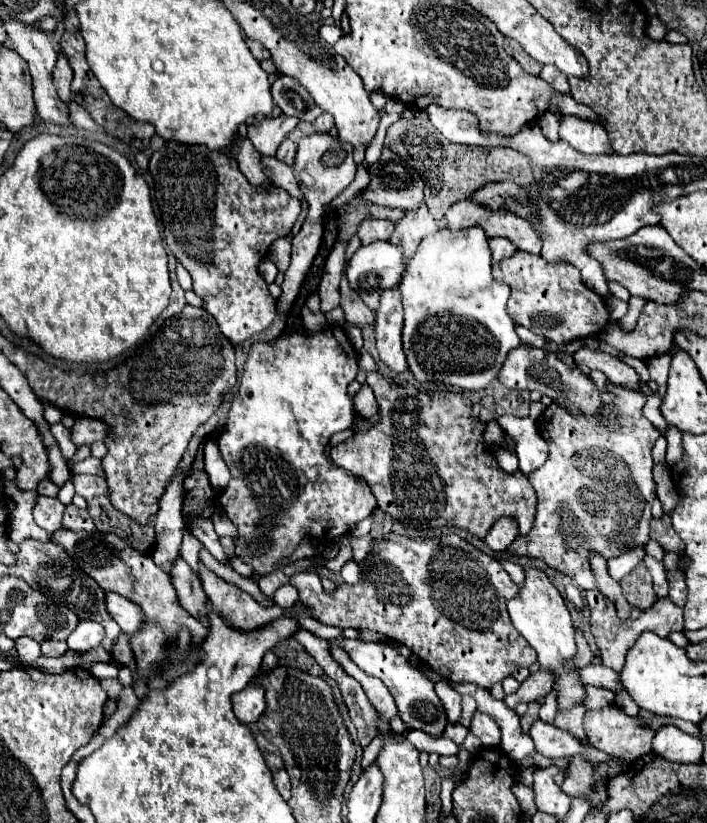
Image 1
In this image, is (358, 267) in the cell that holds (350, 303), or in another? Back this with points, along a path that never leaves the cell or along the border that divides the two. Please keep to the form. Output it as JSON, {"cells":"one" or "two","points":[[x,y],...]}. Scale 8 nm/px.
{"cells":"two","points":[[345,271],[350,286],[355,291],[358,291],[366,306],[369,306],[369,309],[375,312]]}

